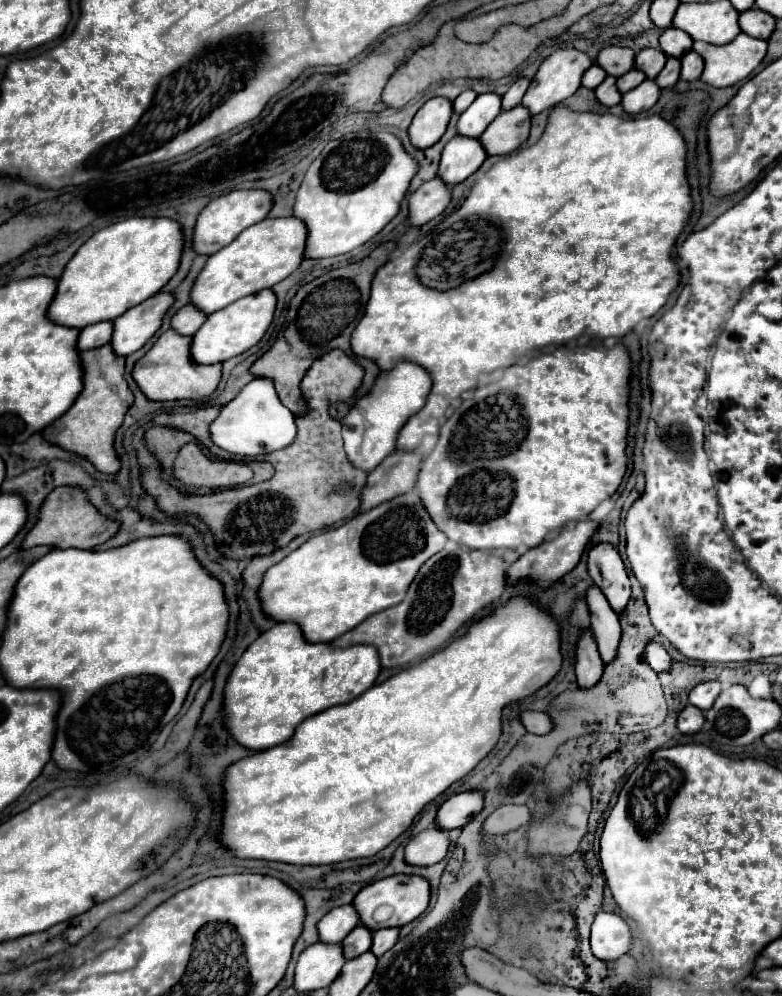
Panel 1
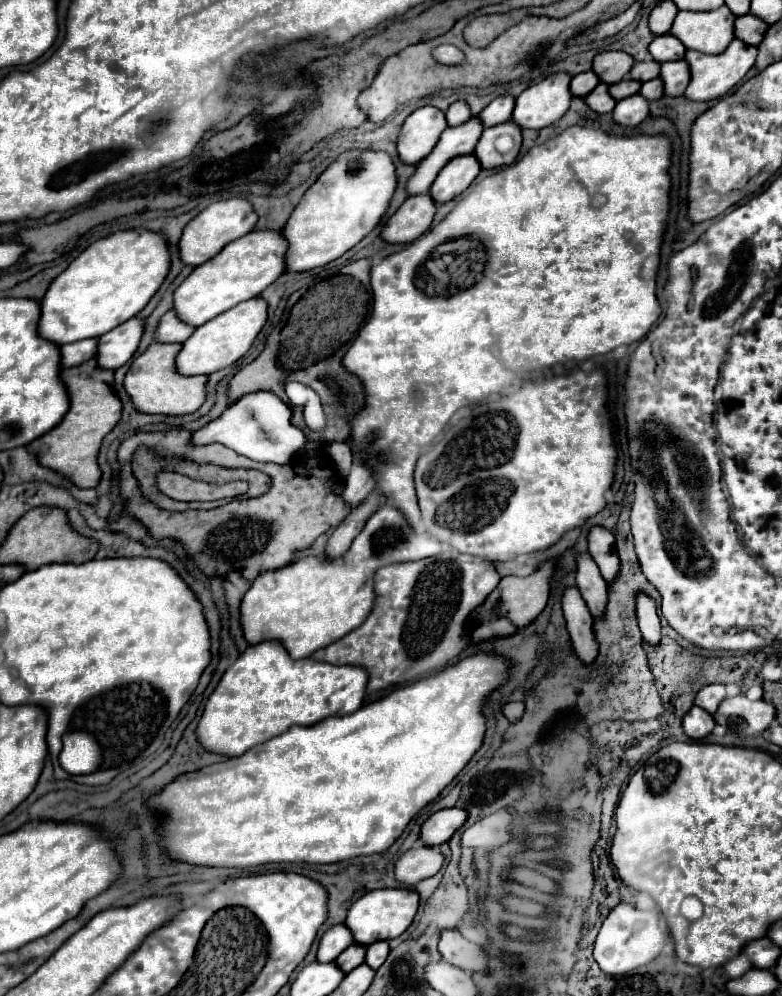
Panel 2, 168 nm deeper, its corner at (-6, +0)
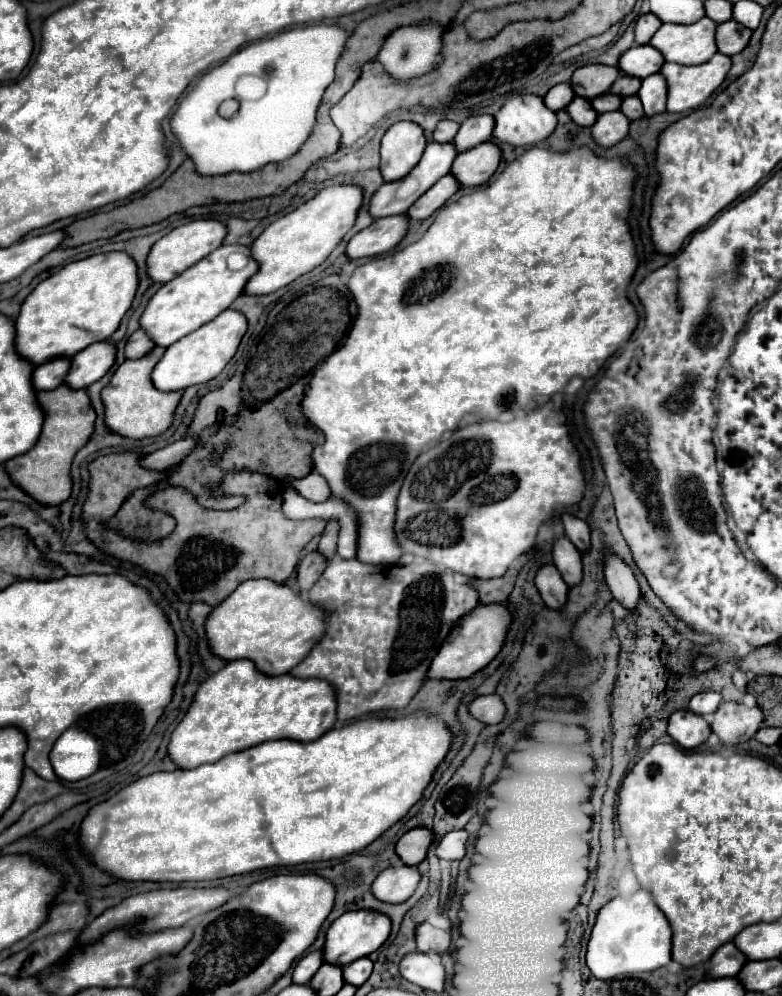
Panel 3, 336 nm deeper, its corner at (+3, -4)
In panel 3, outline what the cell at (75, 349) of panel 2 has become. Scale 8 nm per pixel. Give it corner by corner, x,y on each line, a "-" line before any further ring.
68,357
50,359
50,361
46,361
34,369
32,383
38,391
50,391
50,387
58,387
58,383
64,383
68,371
70,371
70,359

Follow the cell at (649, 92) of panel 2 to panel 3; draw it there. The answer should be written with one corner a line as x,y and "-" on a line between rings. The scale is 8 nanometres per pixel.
628,95
626,99
622,99
620,111
622,111
630,121
644,117
644,109
642,109
642,103
640,103
638,95

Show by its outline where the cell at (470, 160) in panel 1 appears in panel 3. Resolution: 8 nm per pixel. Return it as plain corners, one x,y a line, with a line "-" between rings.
444,175
438,183
434,183
410,209
408,217
410,219
426,219
430,217
436,209
440,209
456,191
460,189
460,183
454,175

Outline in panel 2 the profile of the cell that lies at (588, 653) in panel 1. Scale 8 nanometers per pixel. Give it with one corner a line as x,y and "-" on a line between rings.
567,587
561,599
561,607
567,621
567,631
571,635
573,647
585,663
591,663
597,657
597,643
593,637
593,615
587,611
583,597
577,587

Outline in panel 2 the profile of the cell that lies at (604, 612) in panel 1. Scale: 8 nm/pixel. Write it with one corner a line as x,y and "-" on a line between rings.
579,553
577,561
577,587
593,617
599,617
607,605
607,581
603,581
597,563
589,553

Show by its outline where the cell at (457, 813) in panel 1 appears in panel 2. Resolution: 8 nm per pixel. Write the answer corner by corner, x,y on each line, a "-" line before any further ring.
459,807
437,811
423,823
419,839
423,845
431,845
431,847
447,843
451,835
465,823
465,819
467,819
467,813

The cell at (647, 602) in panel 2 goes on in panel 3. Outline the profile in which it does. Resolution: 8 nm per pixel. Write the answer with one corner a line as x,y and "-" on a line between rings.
608,555
606,559
606,579
610,585
610,591
614,595
614,599
628,611
634,611
638,607
640,601
640,587
630,571
630,567
626,563
622,563
622,559

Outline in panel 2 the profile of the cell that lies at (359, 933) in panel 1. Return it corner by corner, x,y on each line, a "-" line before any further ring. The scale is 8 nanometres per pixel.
351,945
351,947
347,947
347,949
335,959
335,965
337,965
343,973
349,973
349,971
353,971
355,967
359,967
363,961
365,961
365,947
361,947
361,945

